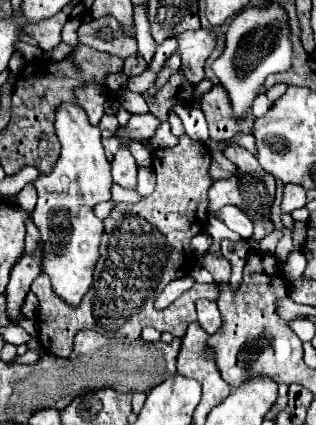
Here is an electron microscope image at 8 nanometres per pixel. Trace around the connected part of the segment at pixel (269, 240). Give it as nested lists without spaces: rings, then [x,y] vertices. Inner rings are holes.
[[[274,229],[272,233],[265,236],[259,245],[258,251],[263,254],[273,255],[275,253],[276,245],[282,236],[282,232],[279,229]]]

